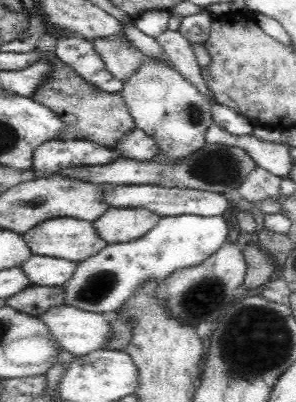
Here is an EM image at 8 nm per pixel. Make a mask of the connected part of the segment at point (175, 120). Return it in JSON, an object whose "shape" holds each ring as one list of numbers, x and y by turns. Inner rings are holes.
{"shape":[[144,57,140,67,122,86,120,94,127,104,136,127,157,142,162,151,159,160,183,159,206,143,205,131,211,126,211,104,195,85,175,70,164,59]]}

